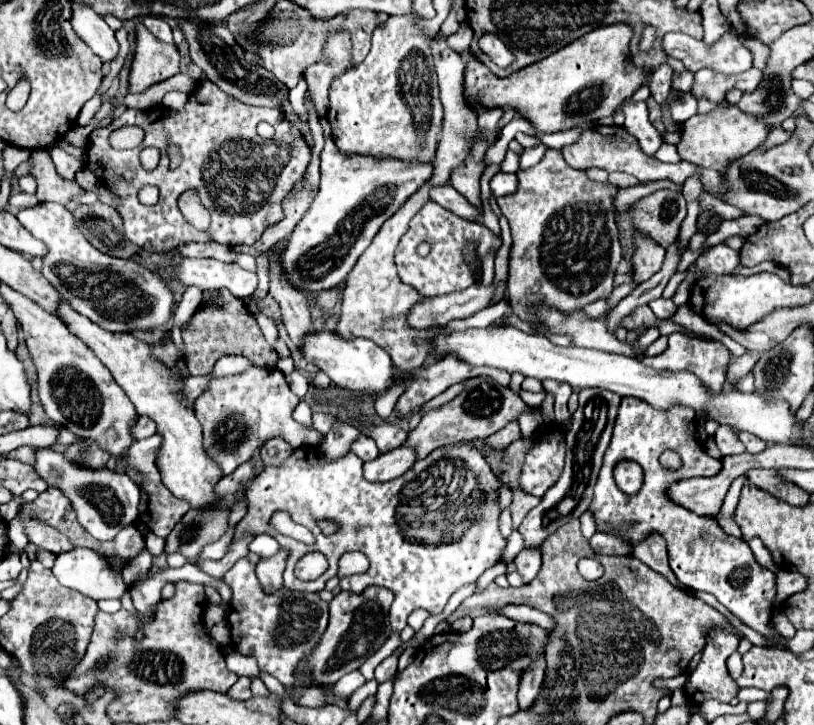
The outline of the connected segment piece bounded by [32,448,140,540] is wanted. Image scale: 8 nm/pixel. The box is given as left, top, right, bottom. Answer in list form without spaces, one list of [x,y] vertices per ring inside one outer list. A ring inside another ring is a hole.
[[[38,450],[36,462],[32,464],[36,474],[48,484],[62,490],[64,496],[72,502],[80,526],[94,536],[96,540],[112,540],[124,526],[136,522],[138,518],[138,502],[140,502],[140,486],[128,478],[124,472],[116,472],[110,466],[100,470],[88,470],[78,462],[64,458],[58,450]]]

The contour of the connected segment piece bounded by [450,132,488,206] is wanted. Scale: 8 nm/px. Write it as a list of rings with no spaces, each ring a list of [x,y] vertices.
[[[478,132],[476,134],[476,146],[472,146],[472,154],[468,154],[468,162],[464,166],[458,166],[452,170],[450,184],[468,200],[472,206],[482,206],[480,198],[480,176],[484,172],[484,156],[486,156],[486,140]]]

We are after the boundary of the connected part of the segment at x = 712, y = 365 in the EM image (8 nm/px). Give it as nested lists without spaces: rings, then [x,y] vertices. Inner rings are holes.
[[[670,334],[670,342],[668,348],[660,354],[660,356],[642,358],[644,365],[651,365],[653,368],[659,370],[681,371],[688,368],[690,372],[694,372],[702,381],[704,386],[712,390],[712,392],[719,392],[722,390],[726,381],[726,374],[724,374],[724,366],[730,362],[730,352],[724,344],[720,342],[708,342],[708,340],[700,340],[700,338],[690,338],[684,334]]]

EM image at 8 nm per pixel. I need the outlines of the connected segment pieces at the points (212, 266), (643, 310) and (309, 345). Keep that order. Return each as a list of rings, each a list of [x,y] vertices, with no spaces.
[[[184,258],[174,272],[178,282],[182,282],[186,288],[198,286],[204,292],[228,288],[238,298],[250,296],[258,286],[256,272],[248,272],[238,264],[224,264],[220,260]]]
[[[638,306],[634,312],[630,312],[630,314],[620,322],[620,326],[626,328],[626,330],[634,330],[636,326],[642,326],[642,324],[654,326],[656,322],[658,322],[658,320],[656,320],[656,316],[652,314],[652,310],[650,310],[648,306]]]
[[[314,332],[306,336],[302,354],[310,362],[314,362],[322,372],[326,372],[332,378],[332,382],[340,388],[366,392],[366,394],[382,394],[396,382],[394,366],[386,350],[366,338],[342,340],[338,334],[332,332]]]

